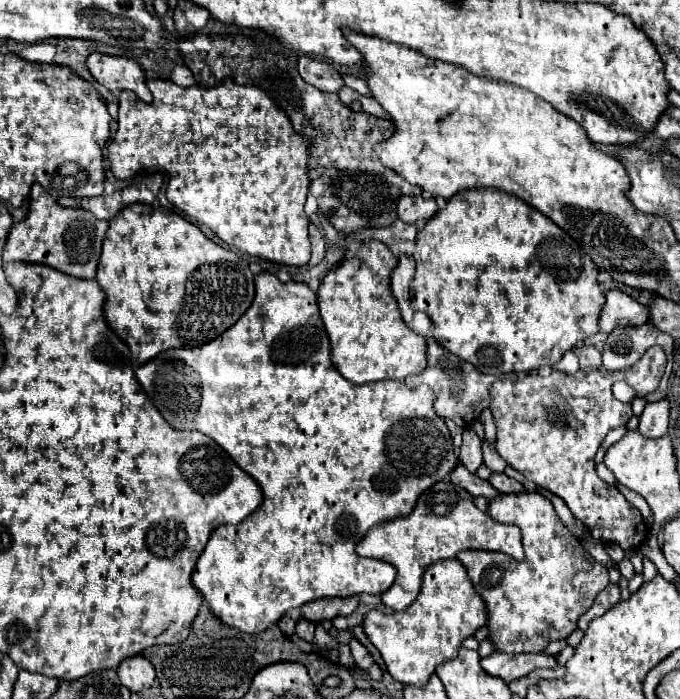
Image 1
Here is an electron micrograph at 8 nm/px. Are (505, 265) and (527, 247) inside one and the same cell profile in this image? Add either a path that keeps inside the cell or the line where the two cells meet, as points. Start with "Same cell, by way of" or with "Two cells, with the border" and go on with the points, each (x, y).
Same cell, by way of (518, 252)

